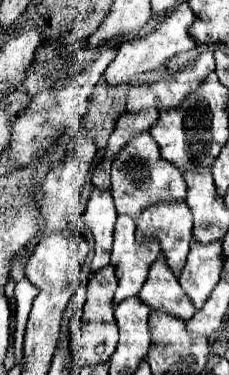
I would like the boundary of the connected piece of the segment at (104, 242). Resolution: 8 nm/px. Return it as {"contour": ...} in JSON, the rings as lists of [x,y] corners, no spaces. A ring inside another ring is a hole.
{"contour":[[[91,187],[91,197],[83,215],[83,225],[93,233],[95,239],[95,255],[91,261],[91,271],[99,271],[109,265],[113,227],[117,219],[117,209],[111,197],[111,189],[95,189]]]}

